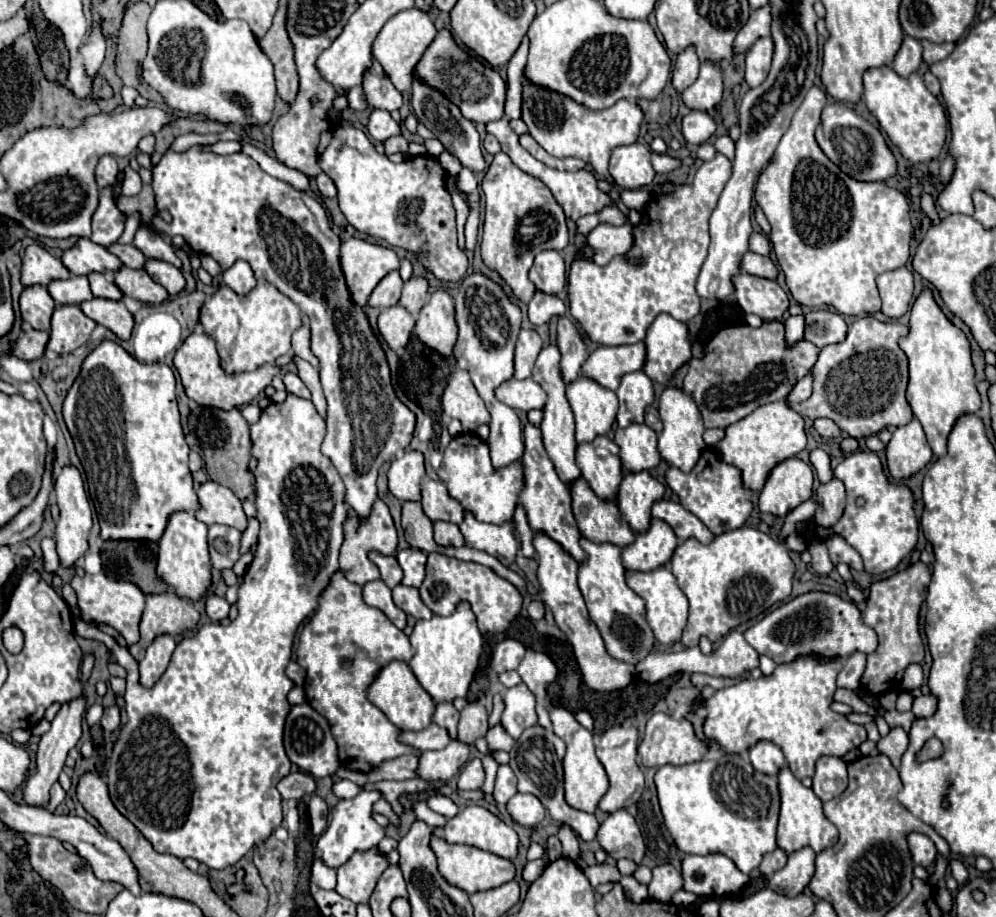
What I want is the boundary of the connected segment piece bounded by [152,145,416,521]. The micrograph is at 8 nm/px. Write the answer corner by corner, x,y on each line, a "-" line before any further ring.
194,145
184,153
168,149
162,161
152,169
152,173
156,213
168,209
174,217
172,223
164,223
160,215
152,217
152,225
164,237
172,239
174,235
182,235
192,251
214,257
222,269
228,269
236,259
248,261
258,279
266,279
276,285
310,319
312,353
320,361
320,383
328,401
328,433
322,443
322,453
332,461
346,485
348,507
356,513
360,521
364,521
370,515
374,501
378,499
378,469
396,451
410,445
416,415
398,399
392,387
386,351
382,349
382,343
368,321
366,309
354,305
352,301
352,293
340,267
340,239
332,233
326,211
306,193
262,171
258,163
244,153
216,155
212,151
204,151
202,145

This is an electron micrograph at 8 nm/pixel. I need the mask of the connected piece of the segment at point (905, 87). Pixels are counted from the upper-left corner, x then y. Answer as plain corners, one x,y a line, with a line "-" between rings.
890,65
870,67
862,75
864,79
864,103
868,111
878,119
880,127
886,131
892,143
900,147
900,153
912,161
932,161
944,147
946,141
946,113
940,101
924,87
924,81
918,73
912,73
908,79
892,71

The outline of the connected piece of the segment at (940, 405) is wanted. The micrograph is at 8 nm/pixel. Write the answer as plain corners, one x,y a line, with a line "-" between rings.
924,289
912,305
910,331
900,339
900,347
910,361
910,383
906,391
908,403
922,423
934,455
942,457
946,453
946,441
956,419
964,413
976,413
980,409
970,341
962,329
948,321
944,311
934,301
932,291

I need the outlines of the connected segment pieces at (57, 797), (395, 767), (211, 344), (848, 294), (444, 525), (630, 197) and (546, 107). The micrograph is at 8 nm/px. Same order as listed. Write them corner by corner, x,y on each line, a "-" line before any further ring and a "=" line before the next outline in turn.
56,781
54,785
52,785
52,791
50,791
50,803
48,803
48,811
54,811
62,801
64,801
64,797
66,797
66,791
60,787
60,783
=
402,755
400,759
392,759
388,763
382,763
380,767
375,767
370,773
359,773
350,771
346,767
340,767
336,773
338,777
350,779
359,786
367,783
375,783
382,780
404,781
404,779
414,779
418,777
418,759
414,755
=
194,331
176,351
174,365
180,371
182,385
186,389
186,395
194,399
198,405
212,405
220,409
228,407
242,407
244,403
250,403
260,391
264,391
272,377
280,373
280,367
274,363
260,365
256,371
244,371
244,373
226,373
222,369
220,355
216,351
216,341
204,331
=
814,85
794,113
790,129
784,133
772,157
772,163
766,167
756,183
756,203
772,225
770,239
778,263
786,275
792,297
800,305
834,305
838,313
854,317
874,315
876,311
880,311
876,277
884,271
906,265
910,257
910,207
906,197
886,183
856,183
854,179
848,179
848,175
844,175
824,155
824,151
820,151
814,139
814,129
820,123
820,113
826,103
826,91
=
436,521
434,523
434,541
438,545
452,545
452,547
462,547
464,545
464,537
460,535
458,525
448,523
448,521
=
644,189
623,190
619,193
621,201
630,209
642,211
644,205
650,201
651,193
=
522,81
522,121
528,125
528,133
554,157
576,157
594,167
594,171
612,181
608,173
608,159
610,151
620,145
632,145
638,139
640,123
644,111
640,109
638,101
620,99
612,107
606,109
588,109
574,99
560,95
550,89
542,89
530,81

